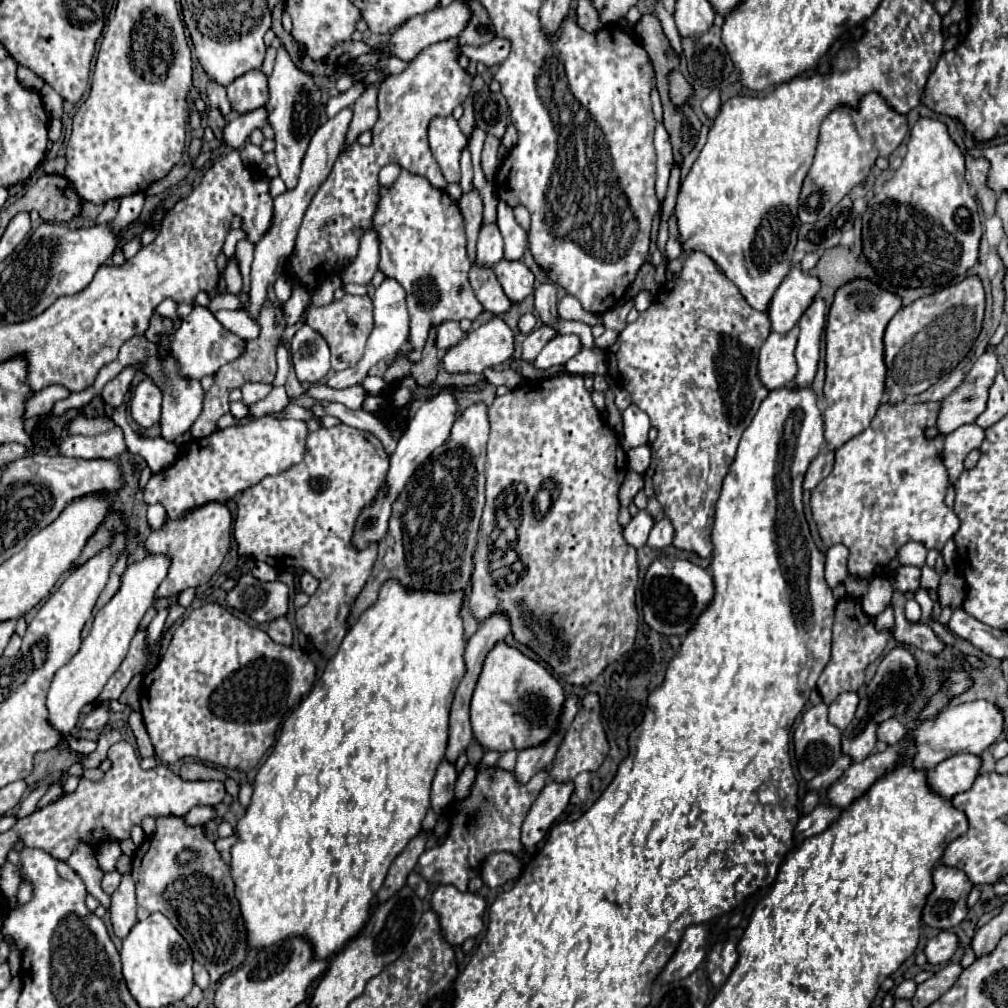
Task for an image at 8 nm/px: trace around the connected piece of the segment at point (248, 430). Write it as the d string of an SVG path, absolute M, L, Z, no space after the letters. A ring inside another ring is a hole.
M261 417L257 421L251 421L247 425L239 427L227 427L227 429L217 429L209 437L203 439L191 439L177 455L177 461L163 469L161 473L151 475L151 479L145 485L143 497L147 505L161 503L167 511L169 519L177 519L187 511L193 511L205 503L219 501L225 503L233 499L235 495L243 493L245 489L257 485L263 481L267 475L279 475L293 465L297 465L303 459L305 453L305 437L307 437L307 425L305 421L295 421L295 419L277 419L277 417Z

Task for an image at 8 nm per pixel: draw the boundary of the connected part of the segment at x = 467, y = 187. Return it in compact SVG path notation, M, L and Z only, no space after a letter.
M465 147L461 153L461 181L459 181L463 193L469 193L473 189L473 167L471 167L471 153Z

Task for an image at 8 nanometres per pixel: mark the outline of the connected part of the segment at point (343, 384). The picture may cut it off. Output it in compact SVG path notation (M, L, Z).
M387 277L375 291L373 295L373 317L375 317L375 329L367 341L367 353L365 357L357 363L357 367L349 367L345 371L339 371L335 375L331 375L327 379L325 385L329 385L331 389L347 389L353 387L357 383L361 383L367 375L367 371L381 359L389 359L393 355L397 355L409 341L409 311L407 311L407 301L405 301L405 289L401 289L399 281L393 281L393 277Z

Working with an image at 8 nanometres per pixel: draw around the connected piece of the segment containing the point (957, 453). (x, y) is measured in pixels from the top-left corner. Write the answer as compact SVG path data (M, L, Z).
M961 425L961 429L955 429L945 437L945 449L943 449L943 461L949 471L949 483L953 485L957 477L963 473L963 459L981 445L983 441L983 429L979 425Z

